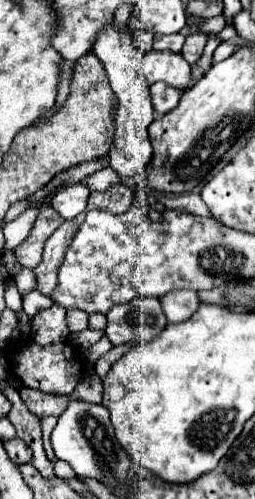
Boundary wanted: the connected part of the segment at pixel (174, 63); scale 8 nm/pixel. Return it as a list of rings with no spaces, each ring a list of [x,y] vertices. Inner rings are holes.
[[[147,51],[141,57],[141,73],[145,75],[149,85],[163,81],[171,87],[181,89],[181,87],[189,85],[191,65],[179,53]]]

